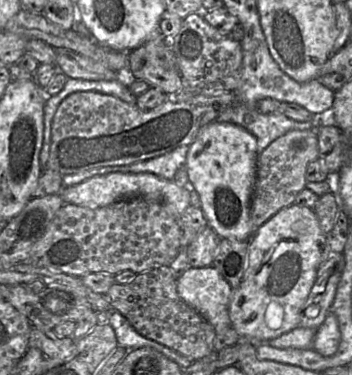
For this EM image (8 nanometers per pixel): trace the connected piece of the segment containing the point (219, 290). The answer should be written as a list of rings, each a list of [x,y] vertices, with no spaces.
[[[213,267],[187,269],[176,282],[177,293],[214,328],[223,332],[232,327],[229,304],[232,288]]]

